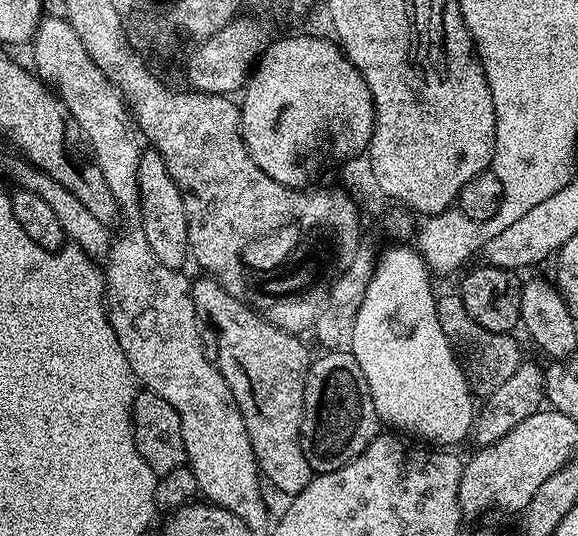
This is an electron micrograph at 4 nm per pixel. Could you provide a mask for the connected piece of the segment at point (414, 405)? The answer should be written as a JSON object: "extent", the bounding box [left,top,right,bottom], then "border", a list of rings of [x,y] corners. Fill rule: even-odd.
{"extent":[349,243,477,447],"border":[[[395,243],[392,249],[378,254],[375,274],[351,328],[349,352],[357,359],[361,375],[365,375],[369,395],[373,395],[373,407],[388,430],[431,447],[455,447],[458,441],[466,437],[468,440],[477,416],[477,405],[459,360],[438,323],[437,297],[431,294],[433,274],[418,251],[403,245],[406,244]]]}

